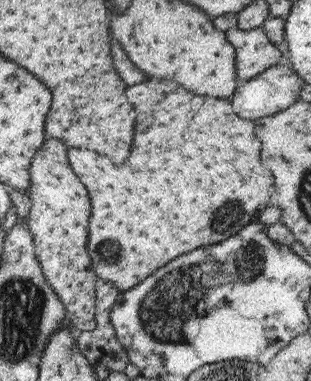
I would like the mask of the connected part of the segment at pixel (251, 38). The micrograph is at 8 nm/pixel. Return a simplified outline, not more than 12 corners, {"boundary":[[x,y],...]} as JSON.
{"boundary":[[261,27],[224,32],[239,82],[277,65]]}

